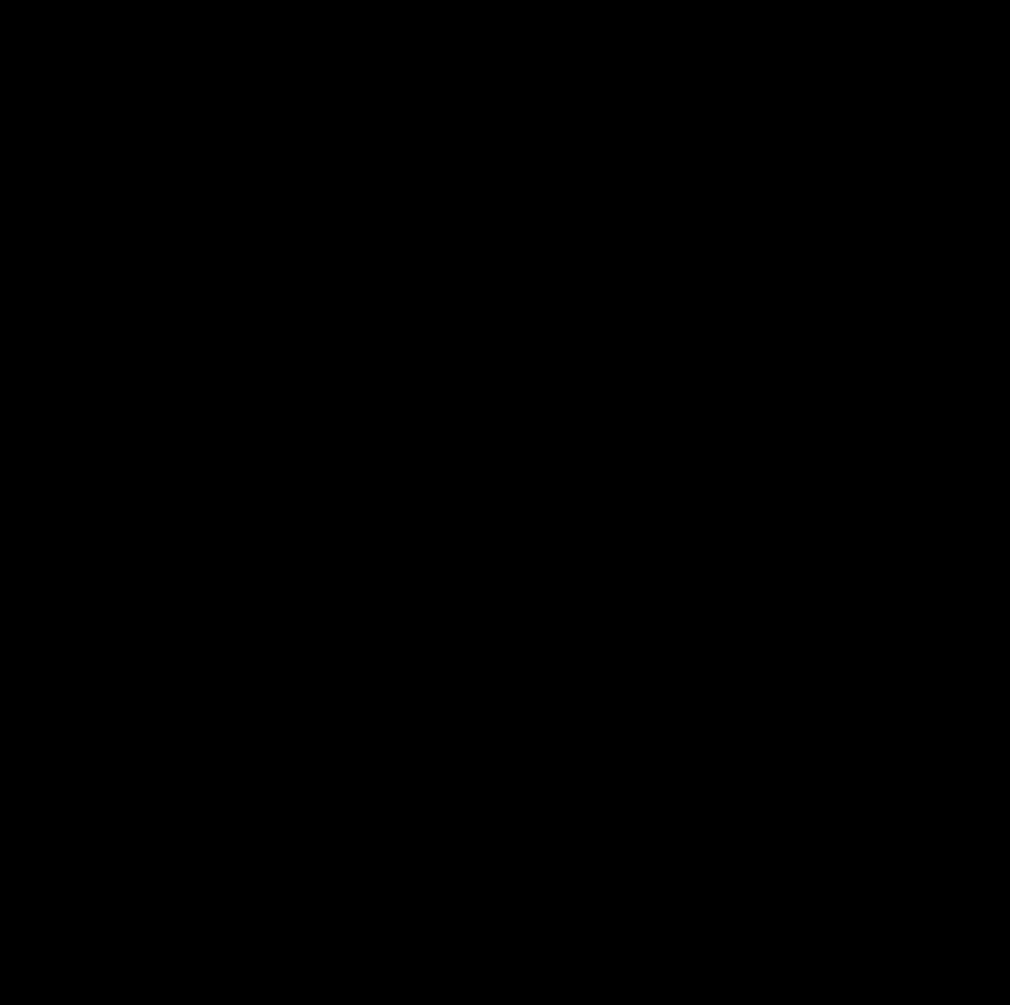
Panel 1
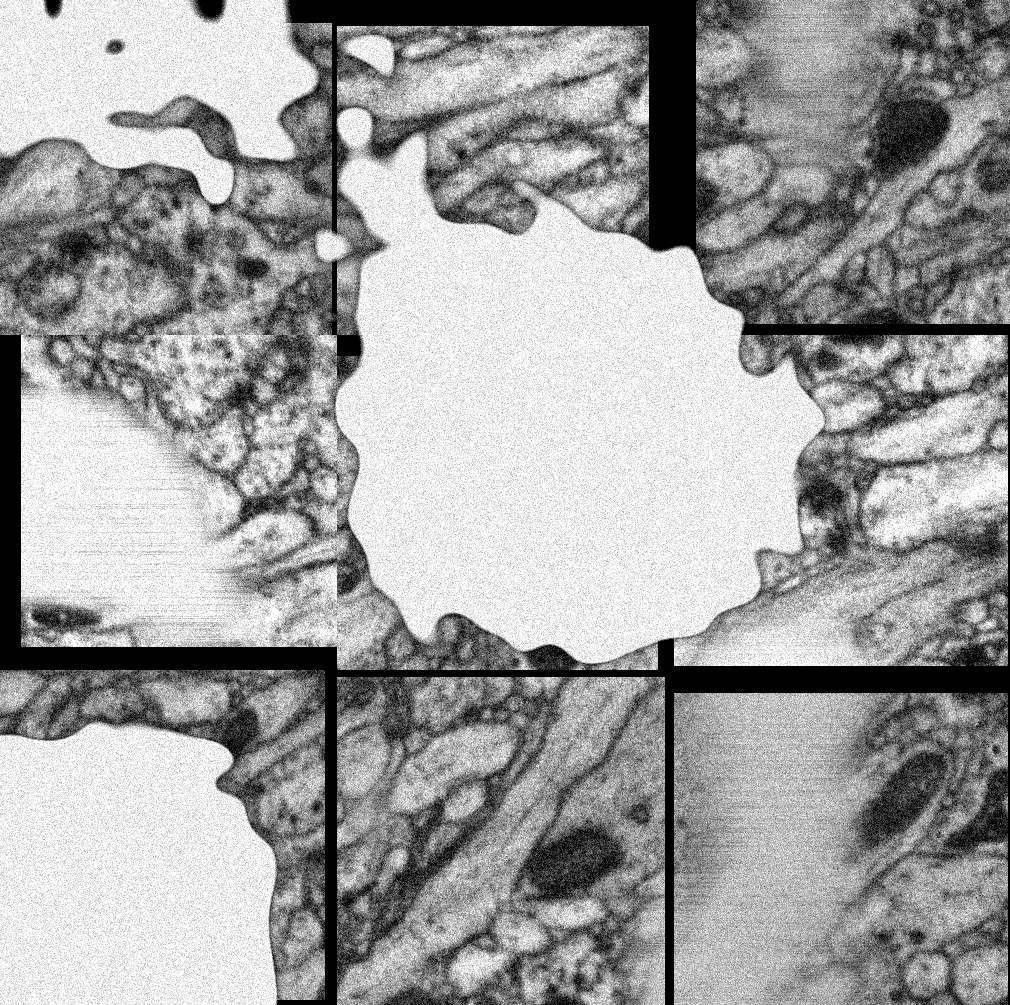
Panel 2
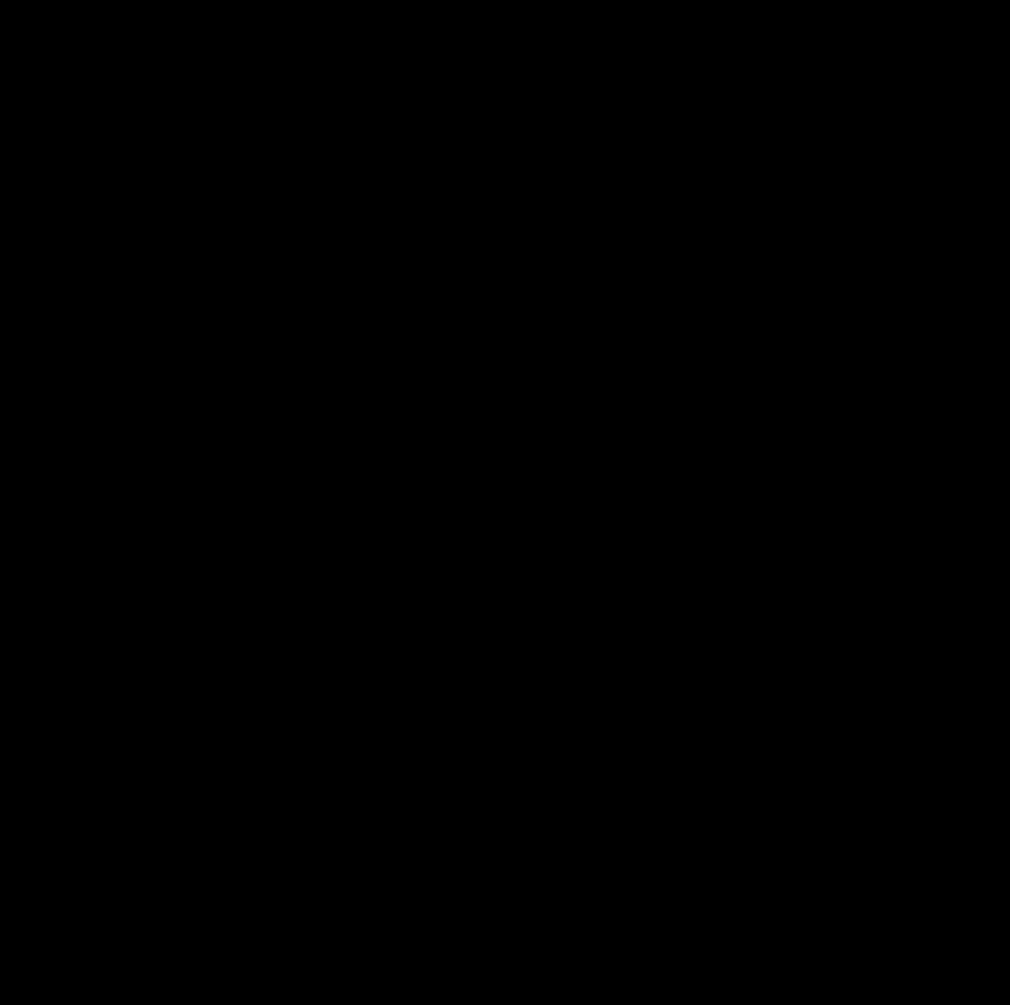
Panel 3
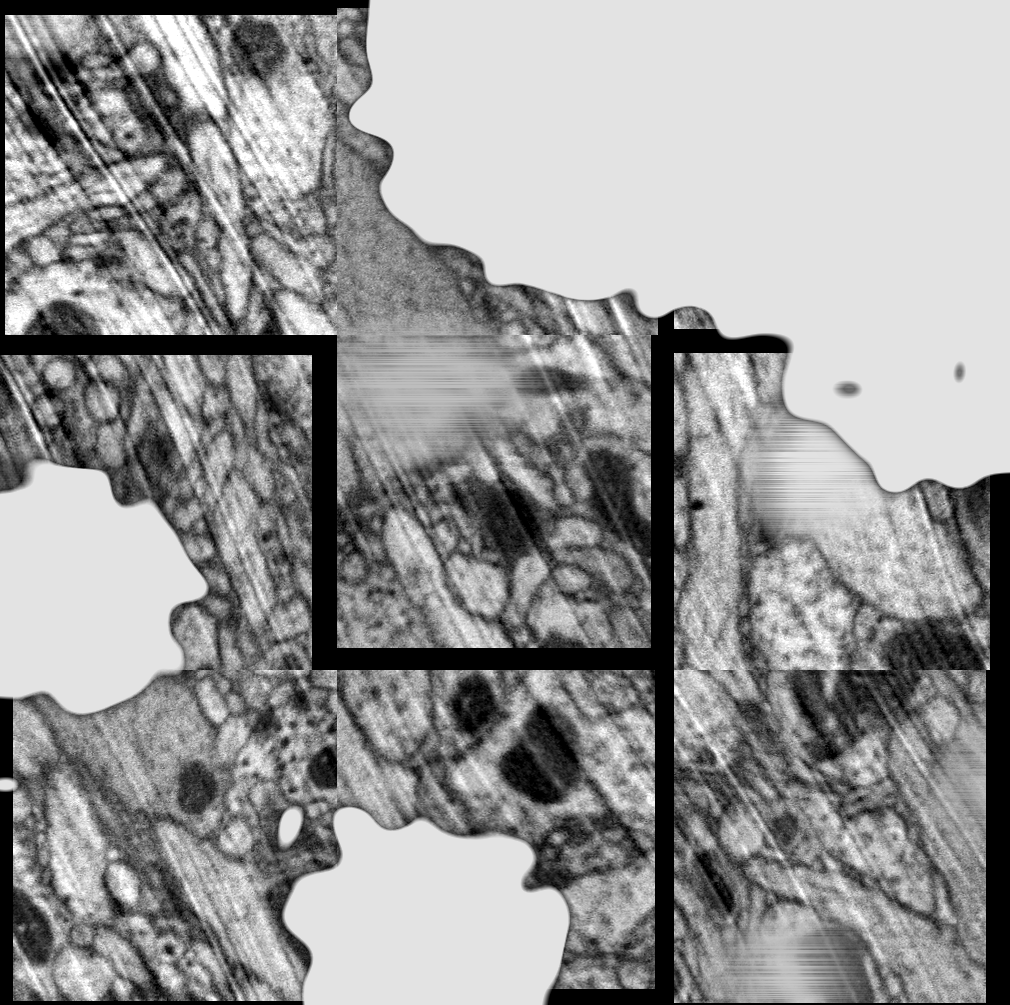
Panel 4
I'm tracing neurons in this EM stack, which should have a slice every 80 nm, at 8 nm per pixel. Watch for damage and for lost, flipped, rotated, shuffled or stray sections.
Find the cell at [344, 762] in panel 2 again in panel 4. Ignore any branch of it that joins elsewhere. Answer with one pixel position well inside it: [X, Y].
[87, 977]

